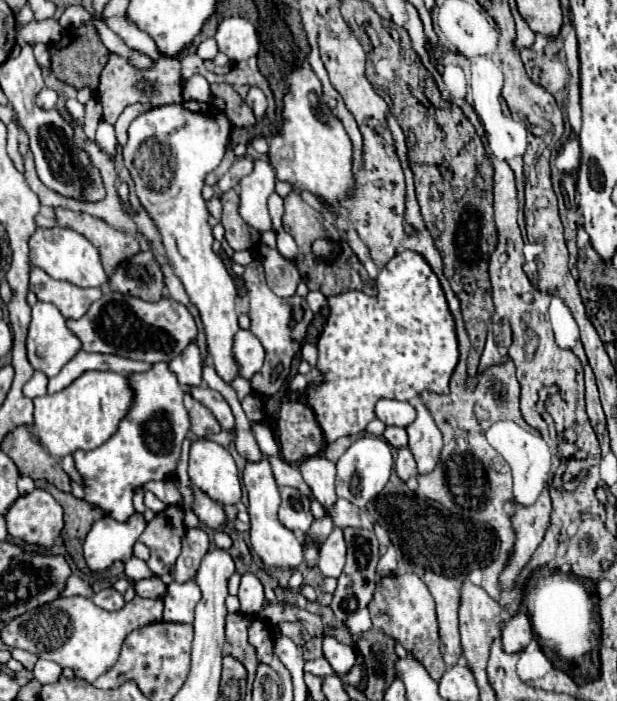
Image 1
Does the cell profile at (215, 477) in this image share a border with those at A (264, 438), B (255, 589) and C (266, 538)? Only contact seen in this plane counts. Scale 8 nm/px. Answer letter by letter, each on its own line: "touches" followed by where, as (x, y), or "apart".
A: apart
B: apart
C: touches (242, 487)

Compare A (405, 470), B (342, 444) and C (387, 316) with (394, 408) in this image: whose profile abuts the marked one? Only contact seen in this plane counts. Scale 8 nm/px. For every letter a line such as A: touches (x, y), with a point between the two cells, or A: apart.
A: apart
B: apart
C: touches (386, 398)

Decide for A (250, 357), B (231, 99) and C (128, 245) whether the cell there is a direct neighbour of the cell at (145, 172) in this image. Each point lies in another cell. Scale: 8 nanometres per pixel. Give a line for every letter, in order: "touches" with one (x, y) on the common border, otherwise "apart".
A: touches (232, 352)
B: touches (228, 119)
C: apart

